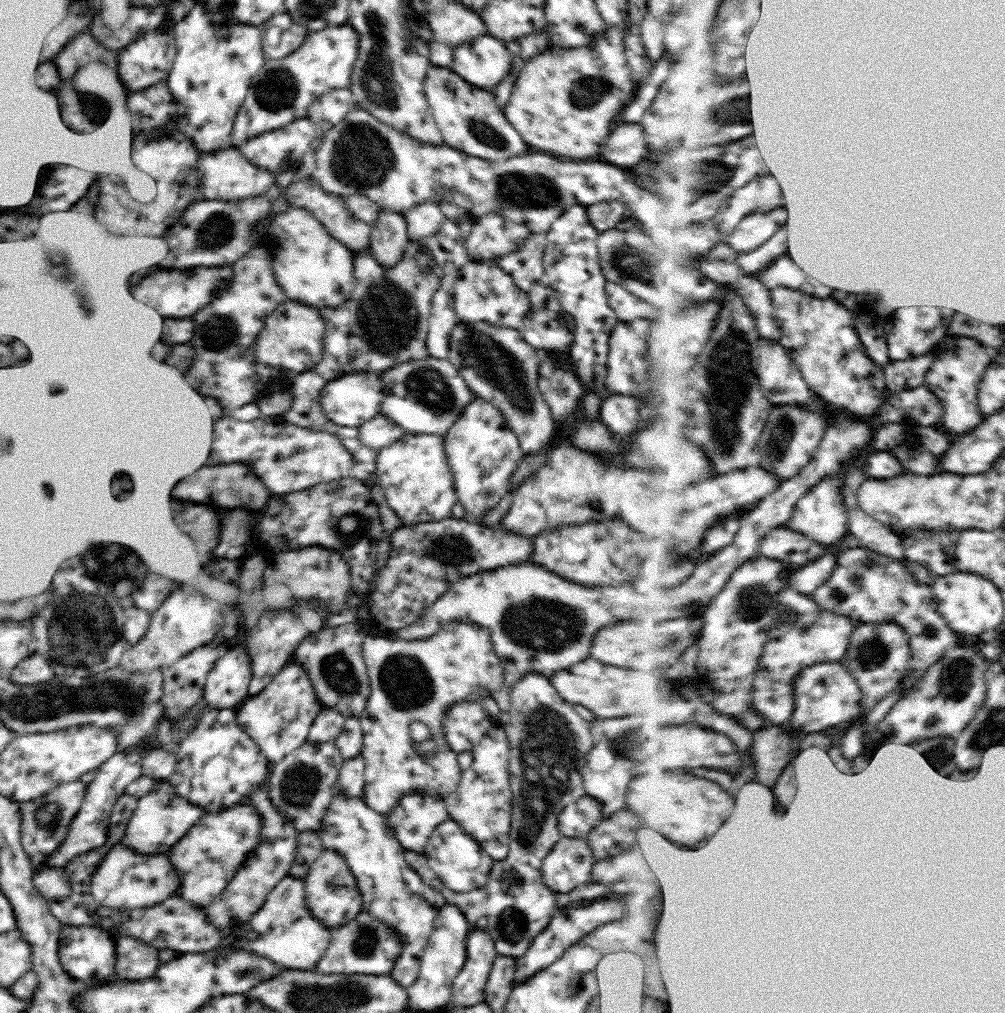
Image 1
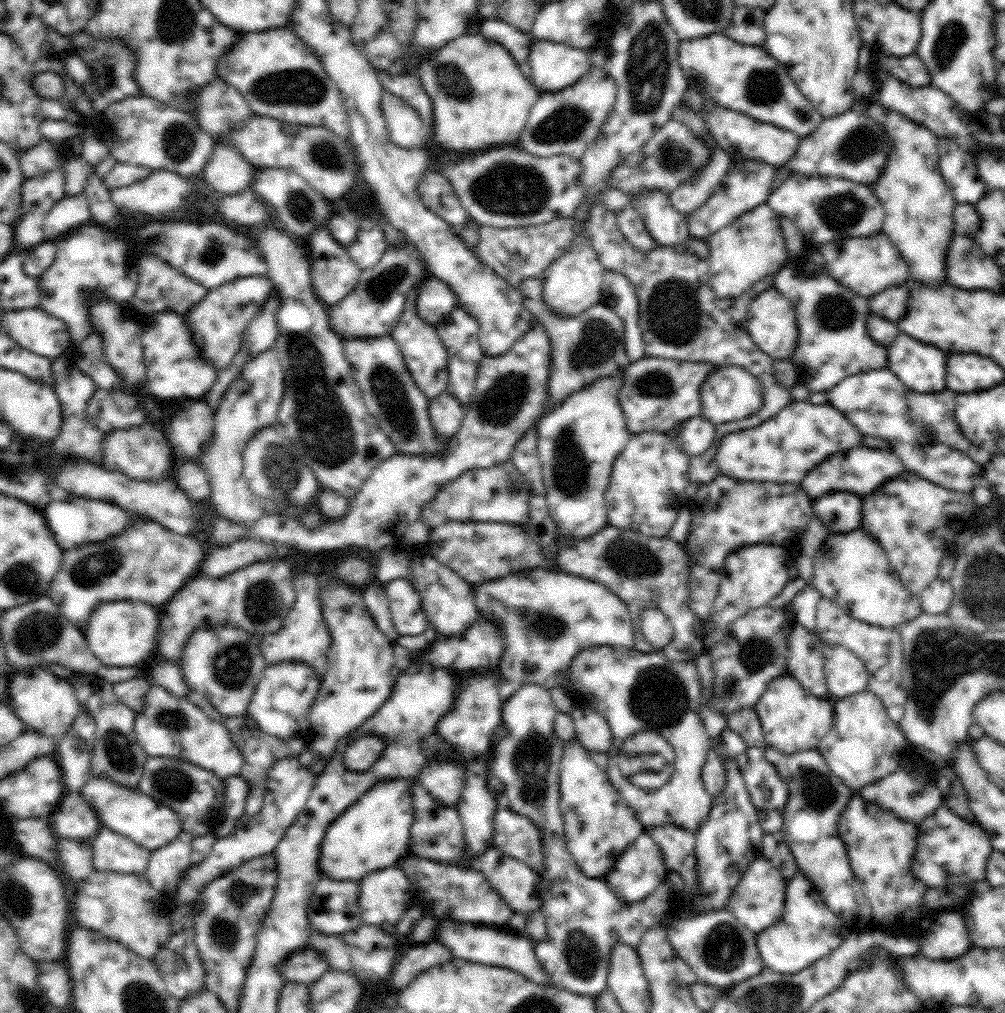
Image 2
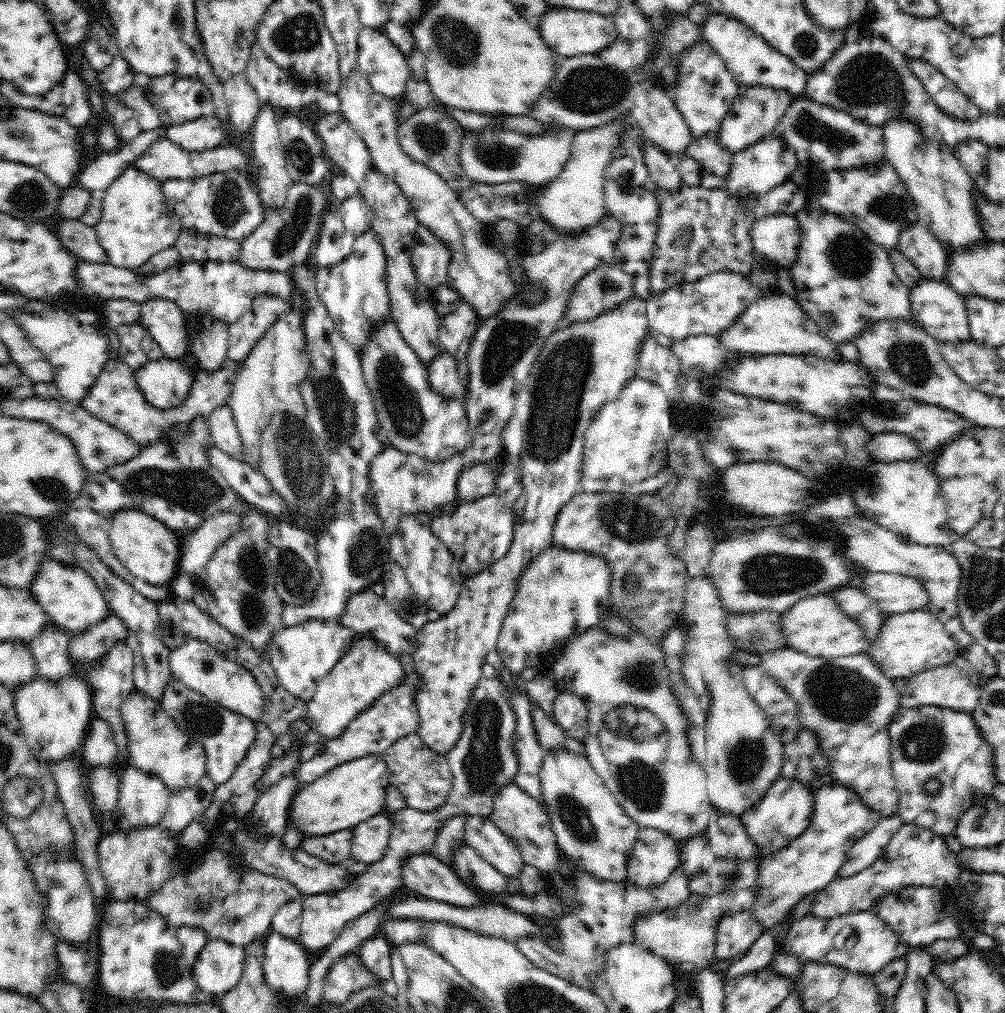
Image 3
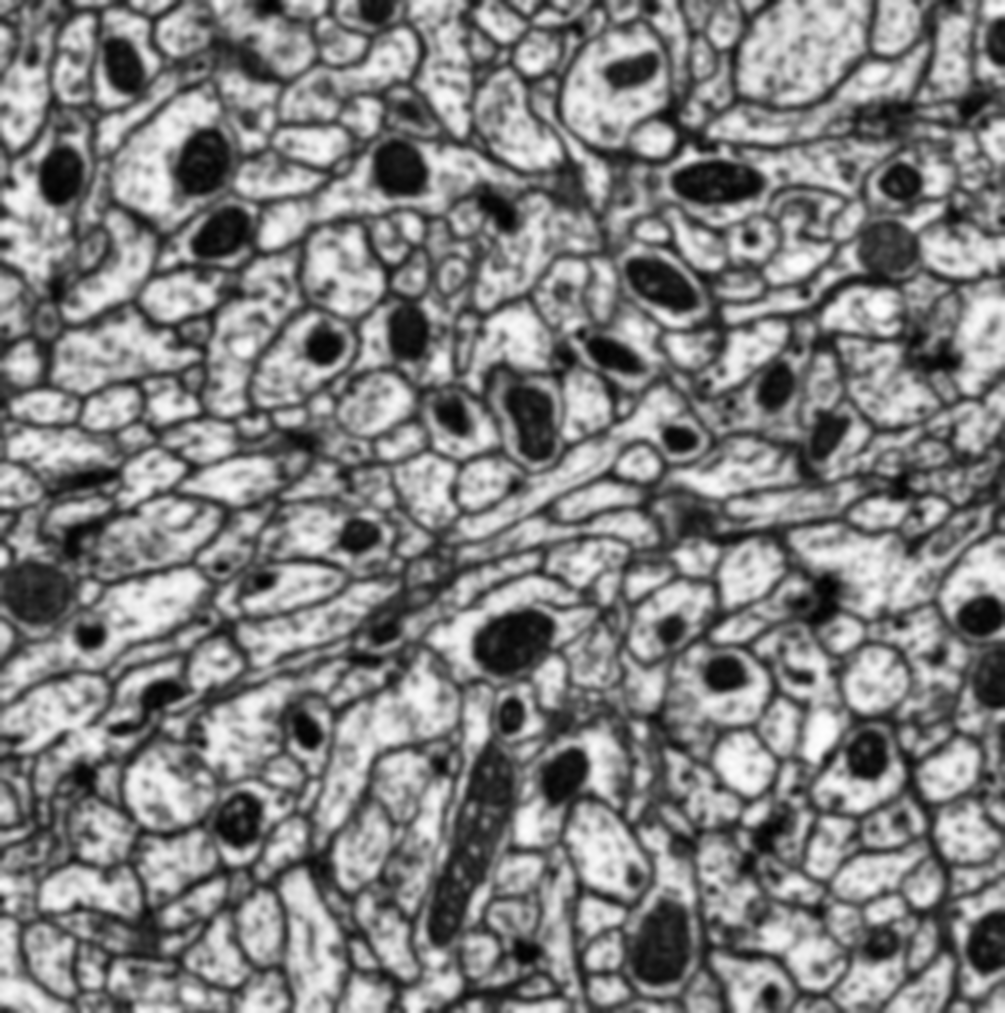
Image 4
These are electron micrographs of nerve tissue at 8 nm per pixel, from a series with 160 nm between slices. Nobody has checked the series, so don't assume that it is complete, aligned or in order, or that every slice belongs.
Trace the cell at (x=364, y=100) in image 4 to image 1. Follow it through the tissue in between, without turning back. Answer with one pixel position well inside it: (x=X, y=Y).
(x=328, y=110)

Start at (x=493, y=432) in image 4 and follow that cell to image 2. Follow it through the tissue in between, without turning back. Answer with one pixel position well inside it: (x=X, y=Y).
(x=656, y=394)

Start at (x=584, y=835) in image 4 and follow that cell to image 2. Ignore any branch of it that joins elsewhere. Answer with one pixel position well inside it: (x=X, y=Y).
(x=375, y=833)

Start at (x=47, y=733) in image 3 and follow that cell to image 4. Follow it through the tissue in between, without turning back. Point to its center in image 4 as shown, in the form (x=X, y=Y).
(x=961, y=833)

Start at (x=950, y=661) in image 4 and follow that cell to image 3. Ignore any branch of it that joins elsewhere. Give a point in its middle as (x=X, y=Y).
(x=172, y=485)

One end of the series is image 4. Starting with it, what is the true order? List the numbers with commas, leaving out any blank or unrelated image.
4, 1, 2, 3

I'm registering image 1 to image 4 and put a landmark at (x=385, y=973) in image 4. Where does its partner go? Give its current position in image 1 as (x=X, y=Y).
(x=471, y=905)

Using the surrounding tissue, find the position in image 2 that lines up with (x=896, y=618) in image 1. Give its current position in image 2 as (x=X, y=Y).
(x=207, y=645)

